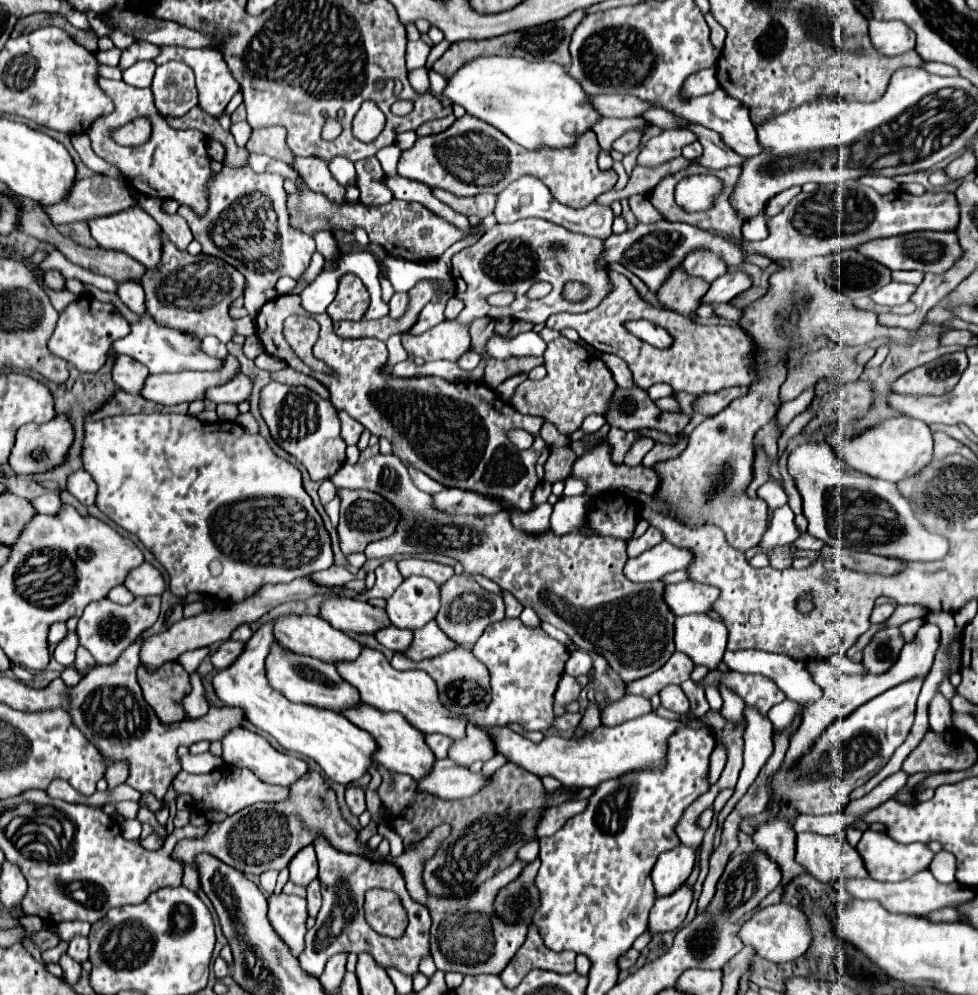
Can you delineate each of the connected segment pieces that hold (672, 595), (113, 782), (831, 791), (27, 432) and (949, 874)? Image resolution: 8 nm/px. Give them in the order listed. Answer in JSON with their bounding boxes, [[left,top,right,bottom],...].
[[667,582,719,616],[104,762,128,790],[771,678,923,814],[9,414,75,474],[929,852,957,884]]

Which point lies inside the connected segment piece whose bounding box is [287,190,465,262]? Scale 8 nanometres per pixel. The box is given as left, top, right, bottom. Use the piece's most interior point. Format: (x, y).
(407, 230)

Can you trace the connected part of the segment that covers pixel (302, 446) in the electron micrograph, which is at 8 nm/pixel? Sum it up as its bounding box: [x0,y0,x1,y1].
[259,382,347,480]

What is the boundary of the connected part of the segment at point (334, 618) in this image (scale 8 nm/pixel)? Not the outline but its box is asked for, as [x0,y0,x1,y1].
[321,600,391,634]

